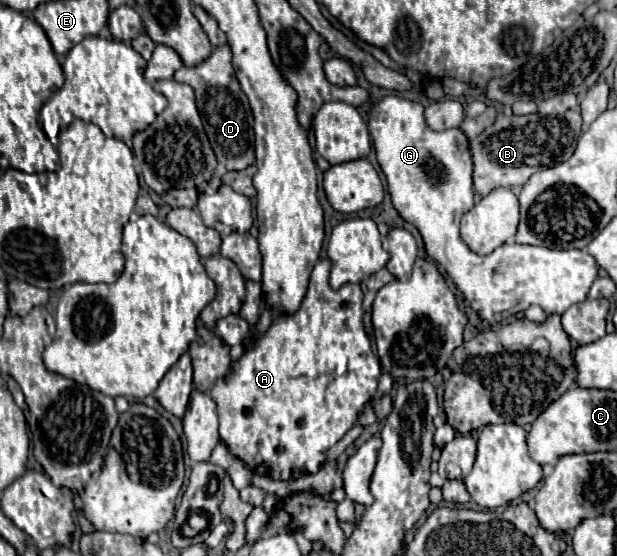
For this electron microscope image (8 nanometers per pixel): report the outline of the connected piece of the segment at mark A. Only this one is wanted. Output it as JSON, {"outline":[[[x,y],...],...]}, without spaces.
{"outline":[[[318,260],[300,308],[292,314],[276,312],[266,334],[252,348],[246,348],[242,358],[232,362],[226,376],[210,390],[218,406],[220,442],[260,476],[296,480],[304,474],[316,474],[326,460],[328,448],[354,426],[362,406],[376,394],[382,368],[364,330],[362,290],[358,284],[332,290],[328,274],[330,260]]]}

